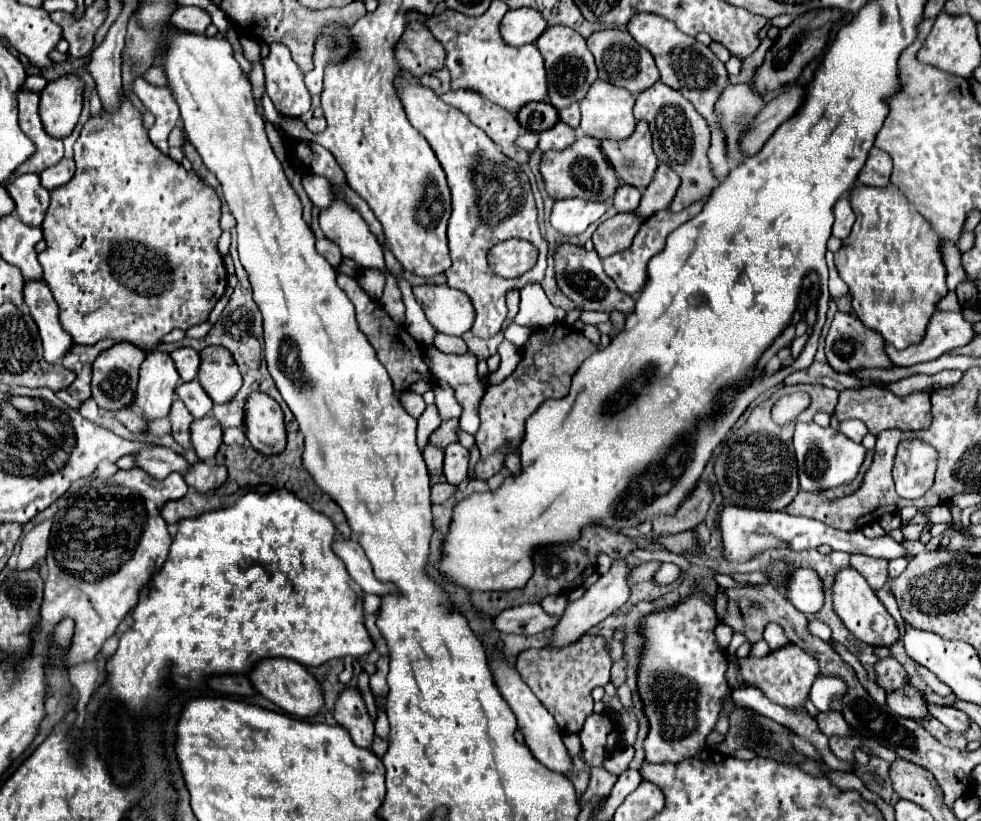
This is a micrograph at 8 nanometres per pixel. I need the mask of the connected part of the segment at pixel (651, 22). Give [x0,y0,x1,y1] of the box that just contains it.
[629,13,729,177]

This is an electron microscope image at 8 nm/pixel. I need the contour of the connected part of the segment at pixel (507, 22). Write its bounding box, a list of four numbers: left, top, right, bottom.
[501,9,547,47]

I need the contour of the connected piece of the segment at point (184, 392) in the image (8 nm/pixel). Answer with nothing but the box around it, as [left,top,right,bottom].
[177,379,213,419]

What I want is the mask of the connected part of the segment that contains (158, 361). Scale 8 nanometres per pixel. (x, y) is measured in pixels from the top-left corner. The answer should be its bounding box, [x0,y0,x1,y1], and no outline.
[135,351,181,421]

